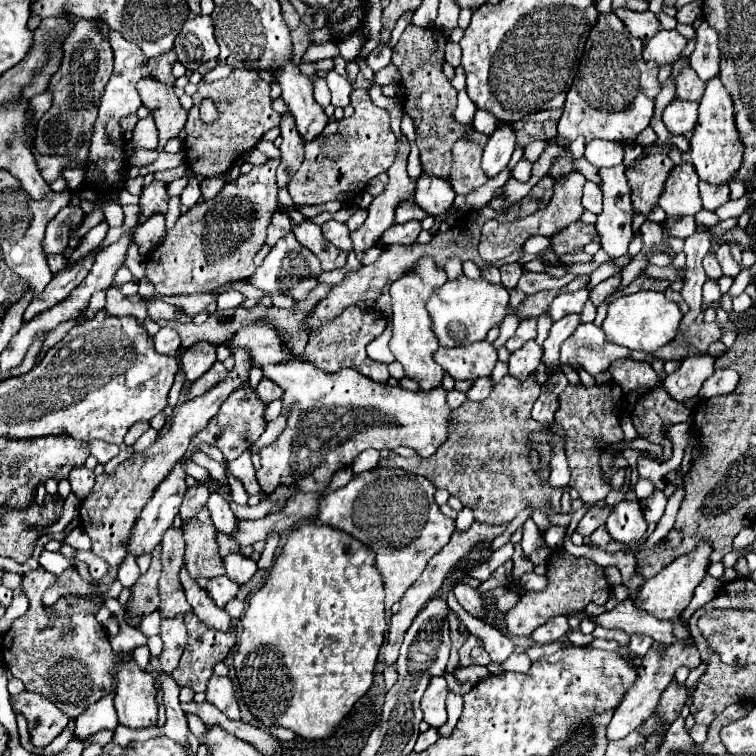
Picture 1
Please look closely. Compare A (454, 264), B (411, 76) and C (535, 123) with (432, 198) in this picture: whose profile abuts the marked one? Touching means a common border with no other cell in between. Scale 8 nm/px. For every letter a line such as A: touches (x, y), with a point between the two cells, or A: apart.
A: apart
B: touches (434, 175)
C: apart

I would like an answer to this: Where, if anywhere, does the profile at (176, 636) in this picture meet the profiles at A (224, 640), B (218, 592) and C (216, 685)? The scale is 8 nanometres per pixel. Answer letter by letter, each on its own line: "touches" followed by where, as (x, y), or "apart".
A: touches (185, 644)
B: apart
C: apart

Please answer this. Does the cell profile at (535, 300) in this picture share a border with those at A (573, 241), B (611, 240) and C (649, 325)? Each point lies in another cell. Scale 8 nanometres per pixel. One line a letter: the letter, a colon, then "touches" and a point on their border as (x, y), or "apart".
A: apart
B: apart
C: apart

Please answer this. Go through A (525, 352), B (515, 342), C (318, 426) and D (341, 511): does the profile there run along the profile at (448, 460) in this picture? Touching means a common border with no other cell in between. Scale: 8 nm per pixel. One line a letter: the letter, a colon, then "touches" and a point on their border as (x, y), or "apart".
A: touches (519, 379)
B: apart
C: touches (430, 455)
D: touches (422, 476)

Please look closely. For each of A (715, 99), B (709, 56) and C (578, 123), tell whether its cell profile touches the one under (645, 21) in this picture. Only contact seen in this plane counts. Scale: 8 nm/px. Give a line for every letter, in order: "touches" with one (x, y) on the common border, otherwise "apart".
A: apart
B: apart
C: touches (626, 27)

